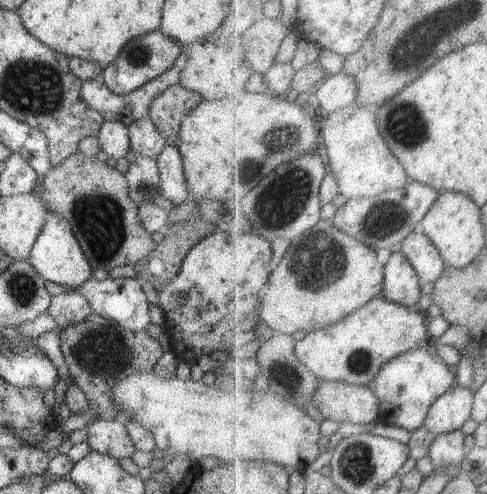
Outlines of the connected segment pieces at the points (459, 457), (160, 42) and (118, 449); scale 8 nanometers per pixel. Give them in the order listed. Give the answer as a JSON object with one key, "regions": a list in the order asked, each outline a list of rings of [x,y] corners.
{"regions":[[[[461,428],[450,434],[437,435],[430,454],[435,470],[450,466],[450,464],[456,464],[456,466],[464,464],[466,454],[468,454],[466,436]]],[[[154,30],[154,32],[148,32],[148,34],[138,36],[138,38],[132,38],[122,48],[116,62],[112,62],[112,64],[103,68],[102,80],[114,94],[128,94],[128,92],[140,88],[146,82],[154,80],[154,78],[166,72],[168,68],[172,68],[183,49],[182,44],[164,36],[164,32],[160,32],[160,30]]],[[[95,417],[95,420],[86,427],[87,442],[91,450],[112,456],[116,460],[131,457],[135,451],[135,444],[126,427],[115,420],[107,421]]]]}

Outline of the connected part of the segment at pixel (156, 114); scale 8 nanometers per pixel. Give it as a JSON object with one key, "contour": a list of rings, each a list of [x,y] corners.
{"contour":[[[182,85],[170,86],[150,104],[149,117],[158,128],[167,144],[177,145],[180,124],[188,113],[203,101],[198,92]]]}

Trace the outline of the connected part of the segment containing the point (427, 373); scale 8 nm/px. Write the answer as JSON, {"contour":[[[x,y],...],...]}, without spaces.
{"contour":[[[425,346],[398,356],[382,368],[374,382],[374,389],[382,402],[380,421],[387,425],[404,427],[413,433],[426,424],[432,406],[450,388],[457,385],[457,380],[456,368],[439,355],[434,356]]]}

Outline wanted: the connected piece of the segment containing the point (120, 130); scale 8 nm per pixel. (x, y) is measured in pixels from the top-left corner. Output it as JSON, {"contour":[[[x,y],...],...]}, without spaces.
{"contour":[[[104,121],[97,138],[101,150],[108,154],[110,162],[126,157],[131,151],[128,127],[118,121]]]}

